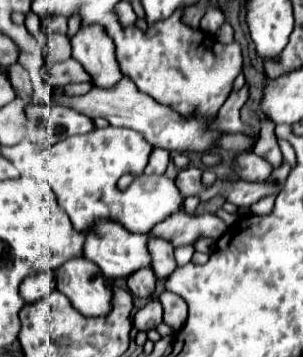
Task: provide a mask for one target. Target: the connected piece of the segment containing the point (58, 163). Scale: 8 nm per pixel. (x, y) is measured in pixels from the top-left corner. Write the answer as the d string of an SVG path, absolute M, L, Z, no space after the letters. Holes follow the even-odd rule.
M107 126L103 130L95 128L83 136L65 138L49 150L39 152L31 164L21 170L21 174L29 176L33 172L33 176L47 180L47 184L53 186L61 208L67 210L73 226L77 226L79 232L93 228L97 218L105 218L119 222L131 232L149 234L155 224L163 222L173 212L183 210L183 196L179 194L173 180L143 174L143 158L149 158L149 154L151 144L145 142L141 134L127 128ZM123 174L131 174L133 184L119 192L115 184Z

